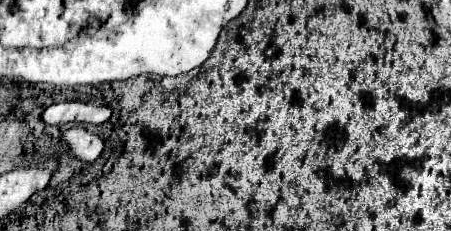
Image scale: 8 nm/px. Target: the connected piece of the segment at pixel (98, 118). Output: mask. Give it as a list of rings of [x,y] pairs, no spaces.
[[[67,100],[51,104],[43,112],[45,124],[73,124],[73,122],[89,122],[89,124],[103,124],[109,120],[113,110],[109,106],[97,106],[91,102],[81,100]]]

